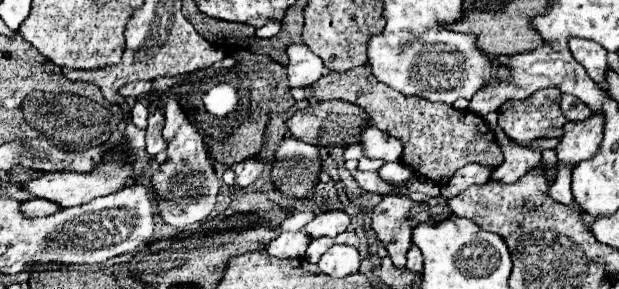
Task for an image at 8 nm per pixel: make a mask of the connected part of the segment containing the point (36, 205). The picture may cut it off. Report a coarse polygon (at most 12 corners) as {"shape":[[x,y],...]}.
{"shape":[[32,198],[22,202],[26,216],[50,216],[62,206]]}

